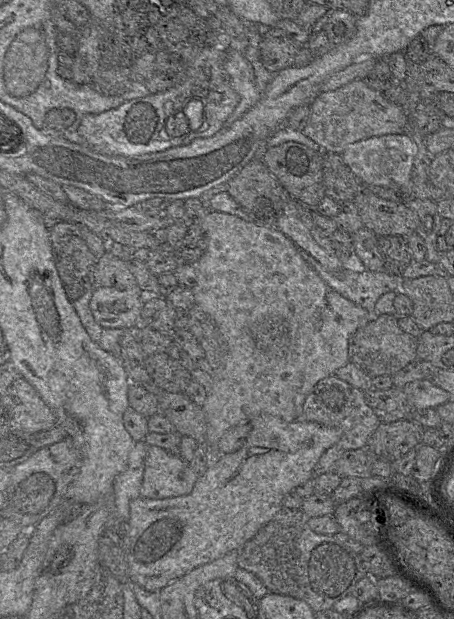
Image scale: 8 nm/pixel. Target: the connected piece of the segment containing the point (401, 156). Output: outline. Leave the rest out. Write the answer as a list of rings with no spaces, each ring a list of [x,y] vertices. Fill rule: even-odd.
[[[407,133],[375,136],[349,144],[341,156],[362,185],[377,185],[398,189],[412,180],[412,171],[418,153],[416,143]]]

